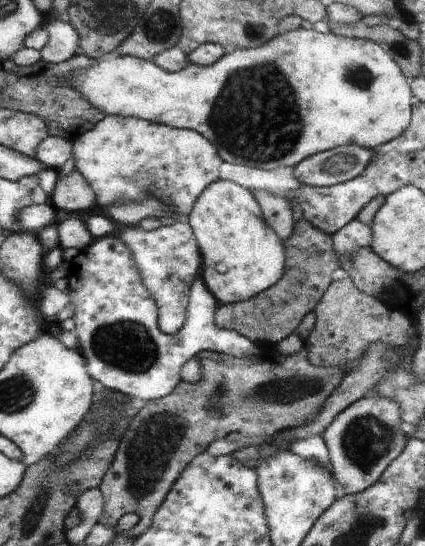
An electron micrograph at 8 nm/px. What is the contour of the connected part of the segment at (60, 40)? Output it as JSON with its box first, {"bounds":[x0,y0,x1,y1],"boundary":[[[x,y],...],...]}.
{"bounds":[40,18,80,66],"boundary":[[[49,18],[46,32],[49,38],[46,45],[40,50],[44,62],[57,66],[80,53],[80,38],[72,24]]]}

